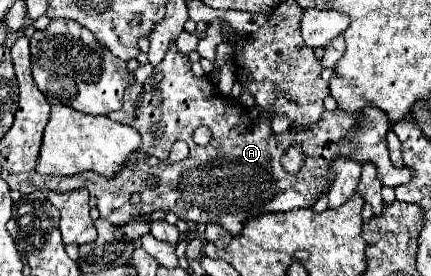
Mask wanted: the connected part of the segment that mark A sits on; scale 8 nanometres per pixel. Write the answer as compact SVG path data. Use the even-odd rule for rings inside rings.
M172 42L166 58L162 60L162 64L158 64L156 68L162 68L162 82L158 84L154 78L150 78L152 88L158 88L162 94L162 104L160 106L152 106L152 92L142 92L144 86L142 84L130 84L126 88L126 96L124 96L124 104L120 110L110 112L108 116L112 120L120 120L122 124L134 126L140 134L152 134L152 128L160 128L164 134L164 140L184 140L190 146L190 156L178 164L172 166L158 166L158 168L150 168L146 164L142 164L140 158L130 160L128 166L124 168L124 172L114 178L114 180L102 180L96 172L84 172L80 174L80 186L84 186L92 196L96 196L96 208L100 217L108 220L114 226L122 226L126 222L130 222L134 216L142 214L150 214L154 210L164 210L164 212L173 212L180 220L194 220L194 222L214 222L224 226L226 232L230 232L232 236L238 236L242 232L244 220L250 220L250 216L262 216L268 212L288 212L294 208L310 208L314 206L314 202L322 196L328 194L328 164L332 164L332 160L336 160L338 156L344 158L354 158L360 164L374 164L378 170L378 178L384 186L396 186L396 184L404 184L408 182L412 176L412 172L408 172L408 168L394 168L390 158L388 158L388 148L386 148L386 132L390 130L388 126L388 116L384 116L384 112L380 112L378 108L366 108L364 110L364 124L358 130L352 130L352 126L356 126L356 116L348 114L348 112L340 112L340 110L332 110L332 112L324 112L324 116L320 118L320 122L312 124L312 128L304 128L298 132L298 136L292 136L292 132L282 132L282 134L274 134L270 128L270 120L260 120L260 118L252 118L250 112L236 100L224 98L220 96L218 88L204 76L204 78L196 78L192 74L192 64L188 60L186 54L182 54L176 44ZM198 126L208 126L212 130L212 140L208 146L196 146L192 142L192 132ZM294 142L304 142L304 150L306 150L306 164L298 174L288 174L282 164L280 164L280 156L286 152L286 148ZM148 174L158 174L160 186L158 188L146 188L144 182L148 178ZM138 192L140 194L140 206L132 206L130 204L130 196Z

